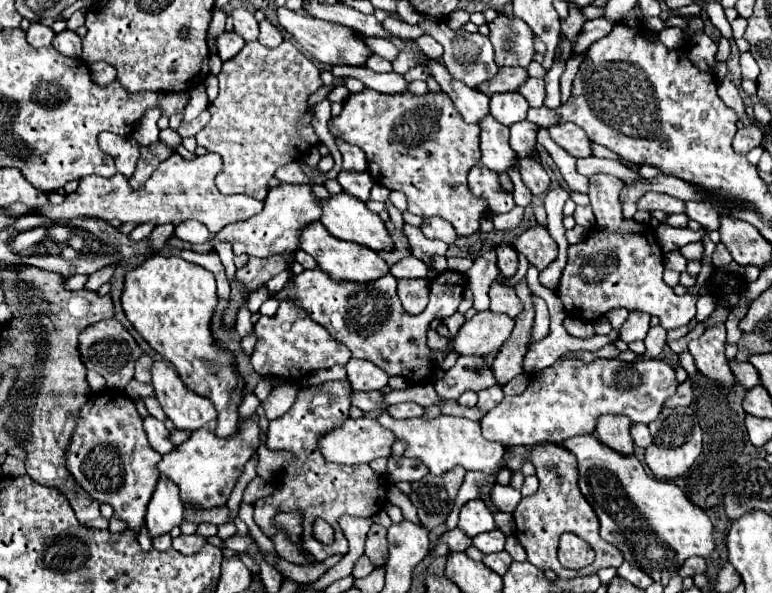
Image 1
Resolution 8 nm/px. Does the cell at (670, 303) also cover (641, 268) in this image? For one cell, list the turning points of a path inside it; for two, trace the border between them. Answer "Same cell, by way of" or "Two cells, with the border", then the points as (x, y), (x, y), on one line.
Same cell, by way of (665, 304), (656, 298)

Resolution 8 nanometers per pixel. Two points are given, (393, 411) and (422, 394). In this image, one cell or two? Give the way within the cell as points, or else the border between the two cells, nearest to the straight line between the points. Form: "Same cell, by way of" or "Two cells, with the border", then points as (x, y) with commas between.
Two cells, with the border (386, 406), (398, 404), (401, 402), (414, 402), (425, 408)

